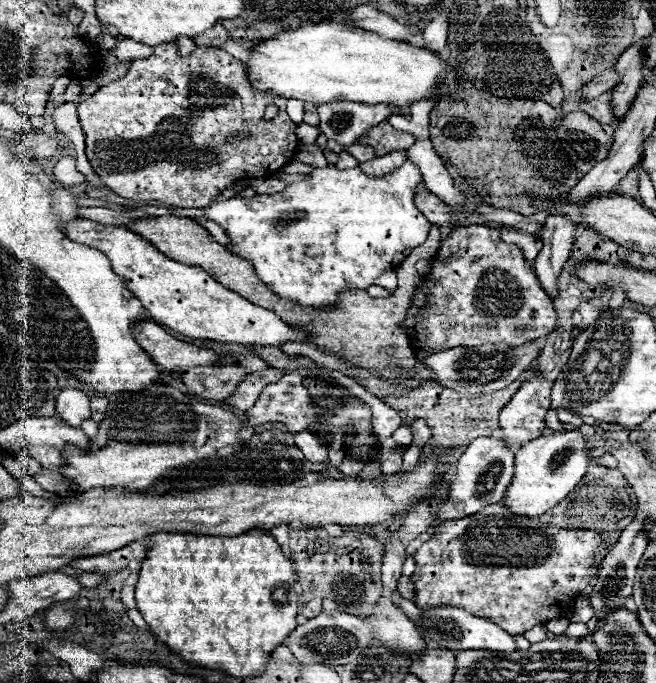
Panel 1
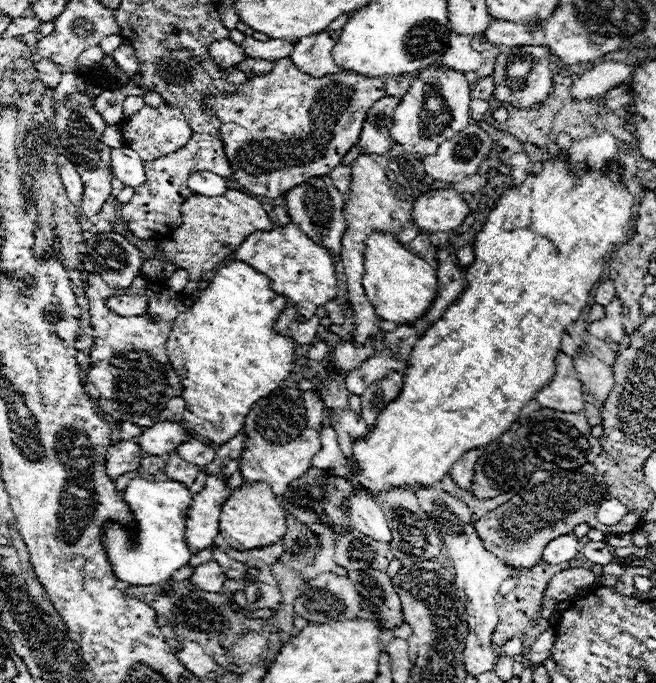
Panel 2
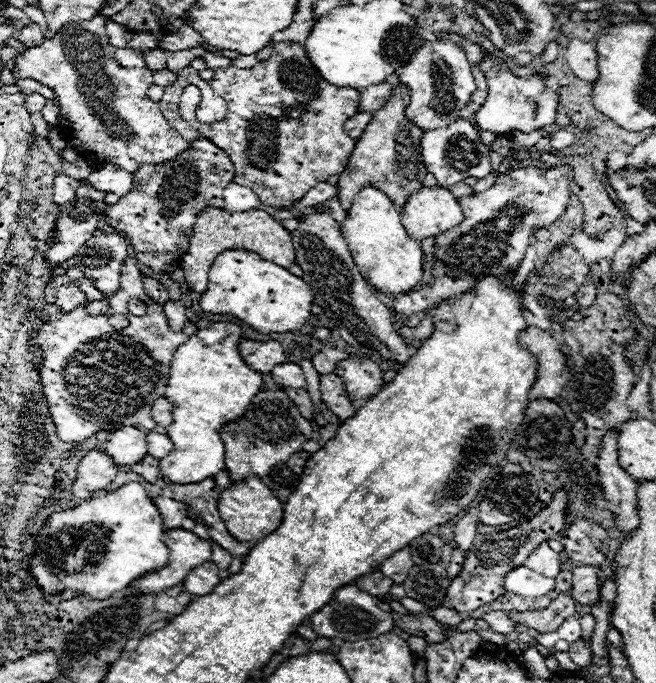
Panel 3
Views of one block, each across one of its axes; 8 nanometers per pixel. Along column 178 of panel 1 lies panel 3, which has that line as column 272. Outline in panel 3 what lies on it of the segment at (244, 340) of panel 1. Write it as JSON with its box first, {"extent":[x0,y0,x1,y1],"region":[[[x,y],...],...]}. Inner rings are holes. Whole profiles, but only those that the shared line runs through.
{"extent":[200,250,312,334],"region":[[[226,250],[218,254],[208,272],[208,288],[200,298],[200,308],[208,314],[226,314],[246,322],[260,334],[300,330],[310,318],[312,292],[306,282],[274,262],[262,260],[254,252]]]}

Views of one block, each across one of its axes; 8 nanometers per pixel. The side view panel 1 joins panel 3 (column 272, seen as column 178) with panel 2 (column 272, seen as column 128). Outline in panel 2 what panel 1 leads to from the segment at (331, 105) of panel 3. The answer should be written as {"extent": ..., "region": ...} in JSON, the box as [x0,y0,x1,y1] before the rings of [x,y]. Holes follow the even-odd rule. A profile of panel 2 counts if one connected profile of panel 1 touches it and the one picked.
{"extent":[202,58,386,198],"region":[[[280,58],[268,74],[248,74],[248,80],[236,86],[234,94],[210,92],[202,100],[202,110],[214,114],[222,126],[218,136],[222,138],[226,158],[232,168],[232,178],[250,194],[280,198],[290,188],[304,184],[310,178],[330,174],[342,158],[358,144],[360,130],[368,108],[386,96],[382,78],[362,78],[358,74],[326,74],[320,78],[302,74],[290,58]]]}

